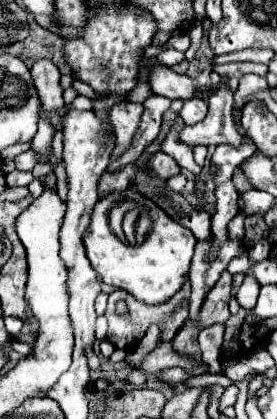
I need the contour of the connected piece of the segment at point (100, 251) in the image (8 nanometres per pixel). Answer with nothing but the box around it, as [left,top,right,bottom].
[83,192,197,304]

